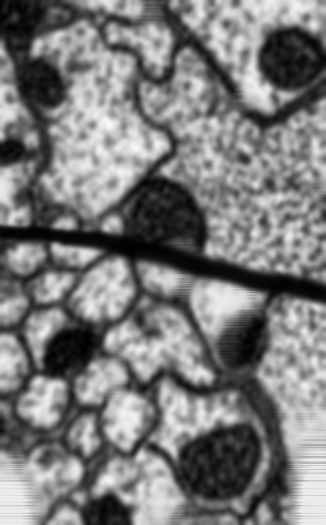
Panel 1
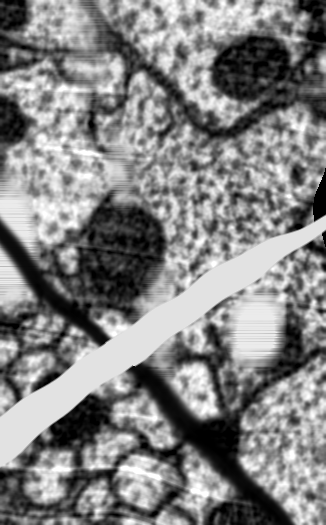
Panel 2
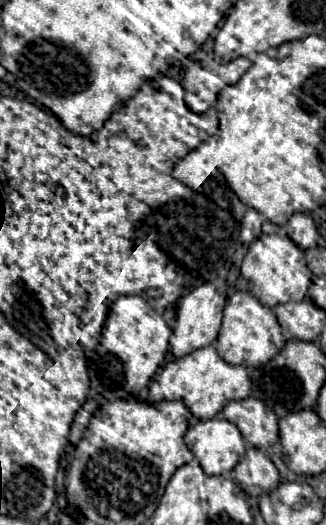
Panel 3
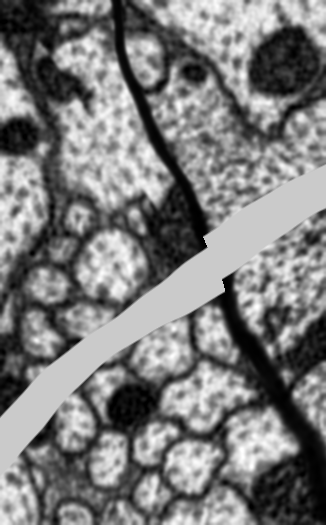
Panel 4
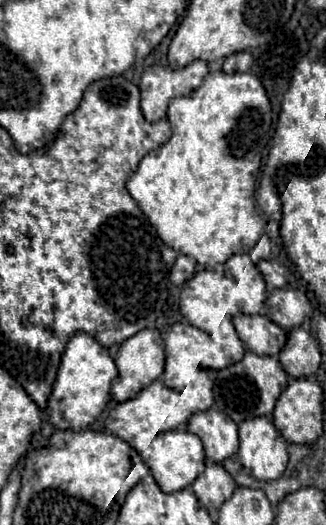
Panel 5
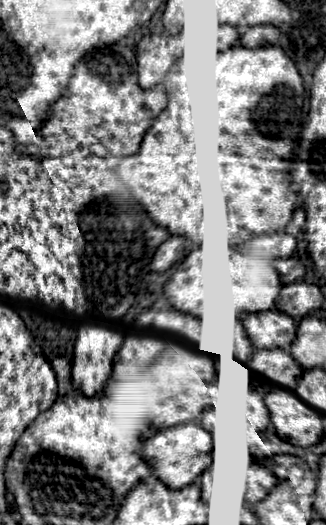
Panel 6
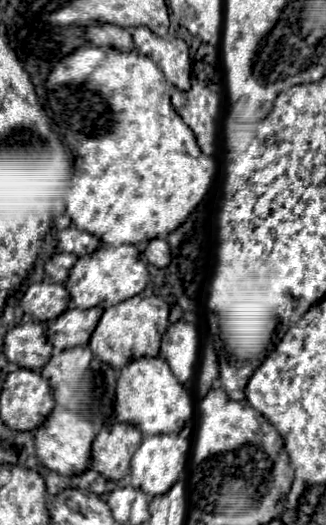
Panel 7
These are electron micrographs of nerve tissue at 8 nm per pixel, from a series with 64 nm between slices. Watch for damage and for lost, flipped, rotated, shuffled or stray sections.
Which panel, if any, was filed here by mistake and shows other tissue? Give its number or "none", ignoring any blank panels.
none

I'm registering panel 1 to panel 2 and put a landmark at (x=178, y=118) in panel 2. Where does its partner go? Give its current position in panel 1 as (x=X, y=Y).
(x=225, y=101)

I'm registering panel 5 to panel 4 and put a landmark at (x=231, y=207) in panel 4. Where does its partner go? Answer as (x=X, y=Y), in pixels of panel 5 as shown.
(x=67, y=228)

